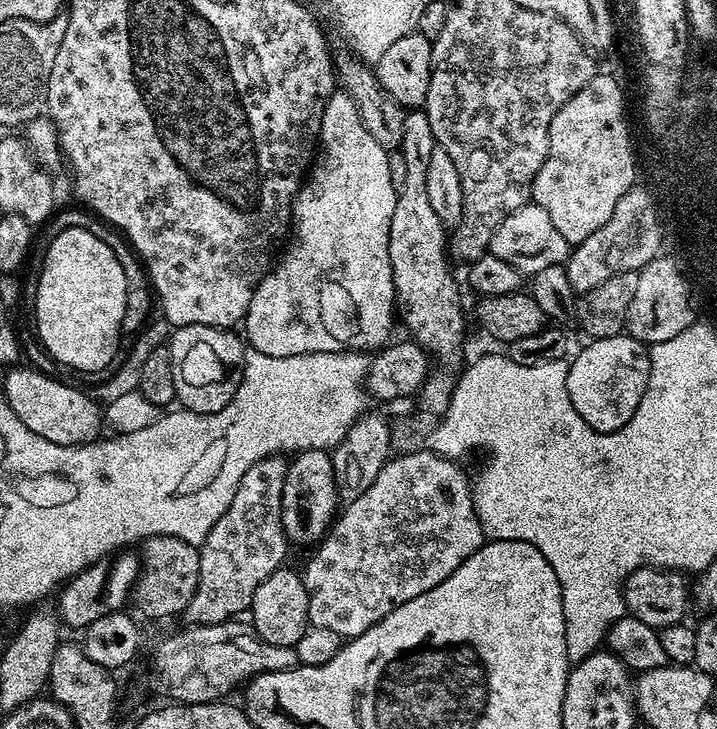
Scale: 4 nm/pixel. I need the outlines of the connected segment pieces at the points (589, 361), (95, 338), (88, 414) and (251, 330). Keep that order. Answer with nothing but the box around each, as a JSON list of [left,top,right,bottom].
[[566,334,653,432],[36,228,126,374],[2,366,102,446],[242,91,398,358]]

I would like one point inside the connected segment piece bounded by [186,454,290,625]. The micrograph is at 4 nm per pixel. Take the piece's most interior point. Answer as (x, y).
(248, 543)

